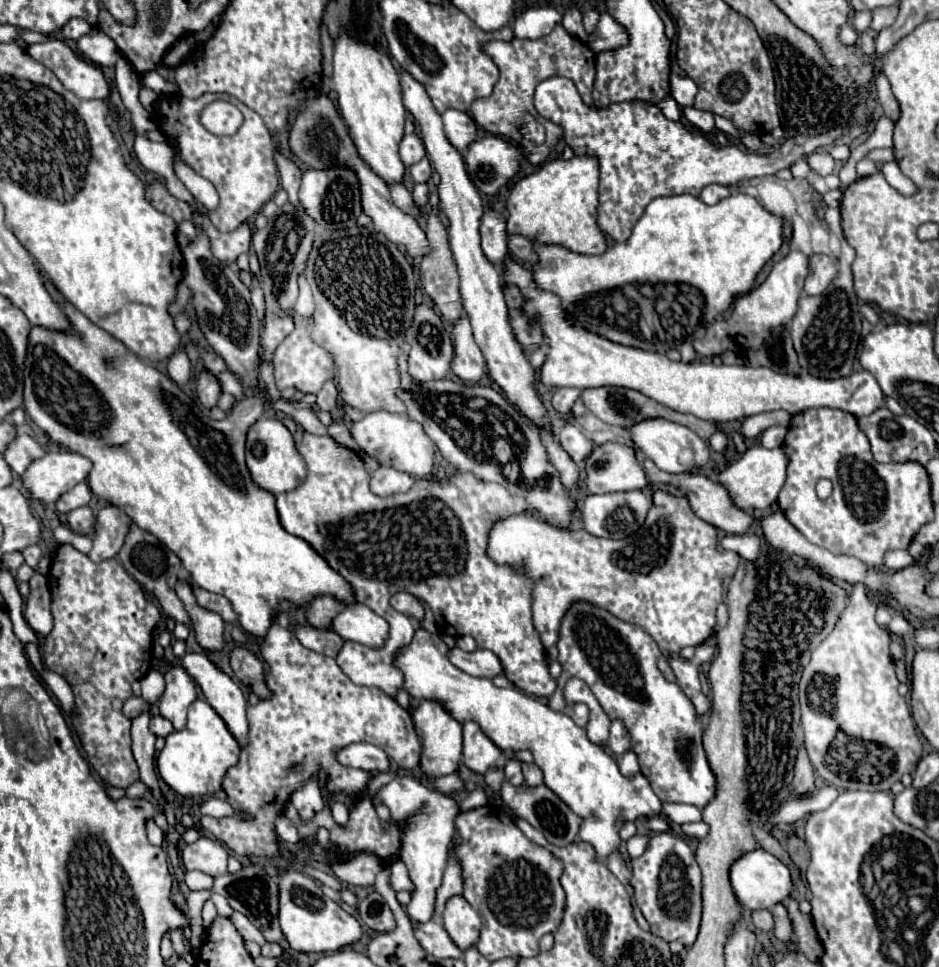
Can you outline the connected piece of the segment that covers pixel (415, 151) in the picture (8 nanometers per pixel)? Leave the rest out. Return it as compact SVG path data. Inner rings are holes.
M405 135L399 145L399 155L405 167L411 167L413 163L419 163L427 155L427 151L423 147L423 141L417 135Z

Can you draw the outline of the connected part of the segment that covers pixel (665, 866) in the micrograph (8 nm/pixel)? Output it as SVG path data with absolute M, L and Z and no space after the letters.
M655 833L645 853L631 861L631 869L635 901L651 925L651 933L663 941L679 941L691 947L701 923L701 871L685 839L671 833Z

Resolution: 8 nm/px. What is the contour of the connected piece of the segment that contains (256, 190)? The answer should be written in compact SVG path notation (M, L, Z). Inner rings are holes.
M205 93L199 99L161 97L157 109L159 109L157 121L159 121L161 131L179 147L181 157L185 157L185 163L191 165L195 173L211 181L213 187L217 189L221 201L217 209L209 211L209 217L219 231L233 231L239 223L255 215L275 195L279 187L279 177L277 177L277 169L273 161L273 139L263 119L255 111L251 111L241 101L225 93ZM219 99L233 103L243 113L243 125L231 137L213 135L199 121L201 111L209 103L219 101ZM187 109L191 111L187 113Z

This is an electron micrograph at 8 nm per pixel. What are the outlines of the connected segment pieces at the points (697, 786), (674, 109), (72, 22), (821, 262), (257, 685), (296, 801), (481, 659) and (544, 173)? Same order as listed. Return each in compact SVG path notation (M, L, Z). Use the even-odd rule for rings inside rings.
M575 603L563 623L561 637L557 641L559 663L563 667L559 681L569 681L569 677L579 677L593 691L603 711L611 719L621 719L631 735L631 747L639 757L641 773L649 779L651 789L663 803L689 803L703 809L715 795L717 779L713 769L709 767L707 755L701 745L703 725L695 713L693 703L685 697L685 693L675 683L667 683L657 669L657 659L661 657L661 649L653 641L649 633L641 627L625 623L611 615L605 609L593 607L589 603Z
M667 99L667 101L659 103L659 107L661 107L663 115L665 115L669 121L679 121L679 119L683 117L683 111L681 111L681 107L677 105L675 99Z
M69 19L61 31L67 41L77 41L81 35L87 35L91 31L91 25L85 19Z
M811 255L809 257L809 275L805 279L805 293L819 295L837 275L837 265L829 255Z
M235 645L229 651L229 663L233 673L237 675L237 679L251 691L255 693L259 699L271 697L271 691L265 685L265 671L263 671L263 661L251 653L247 647L243 645Z
M317 779L307 781L299 791L293 793L291 803L297 809L297 813L301 815L303 823L313 819L313 815L317 815L323 809L323 793L321 793L319 781Z
M451 647L449 649L449 661L459 667L461 671L475 675L475 677L489 677L493 679L495 675L501 675L501 663L497 659L497 655L493 655L491 651L485 649L475 649L471 653L459 649L459 647Z
M573 157L569 161L555 159L541 165L539 171L519 179L511 187L507 199L507 231L513 235L525 235L525 239L541 245L559 245L579 255L601 255L607 251L607 239L597 227L597 187L599 187L599 163L595 157Z

